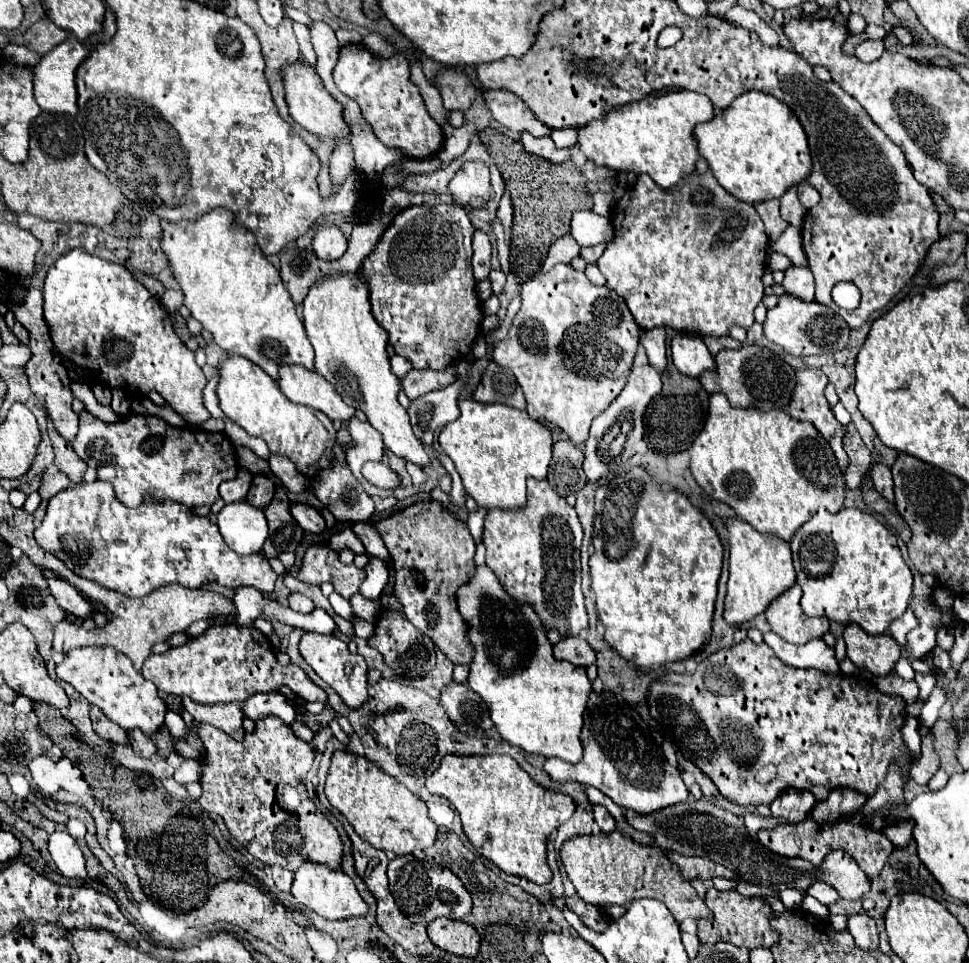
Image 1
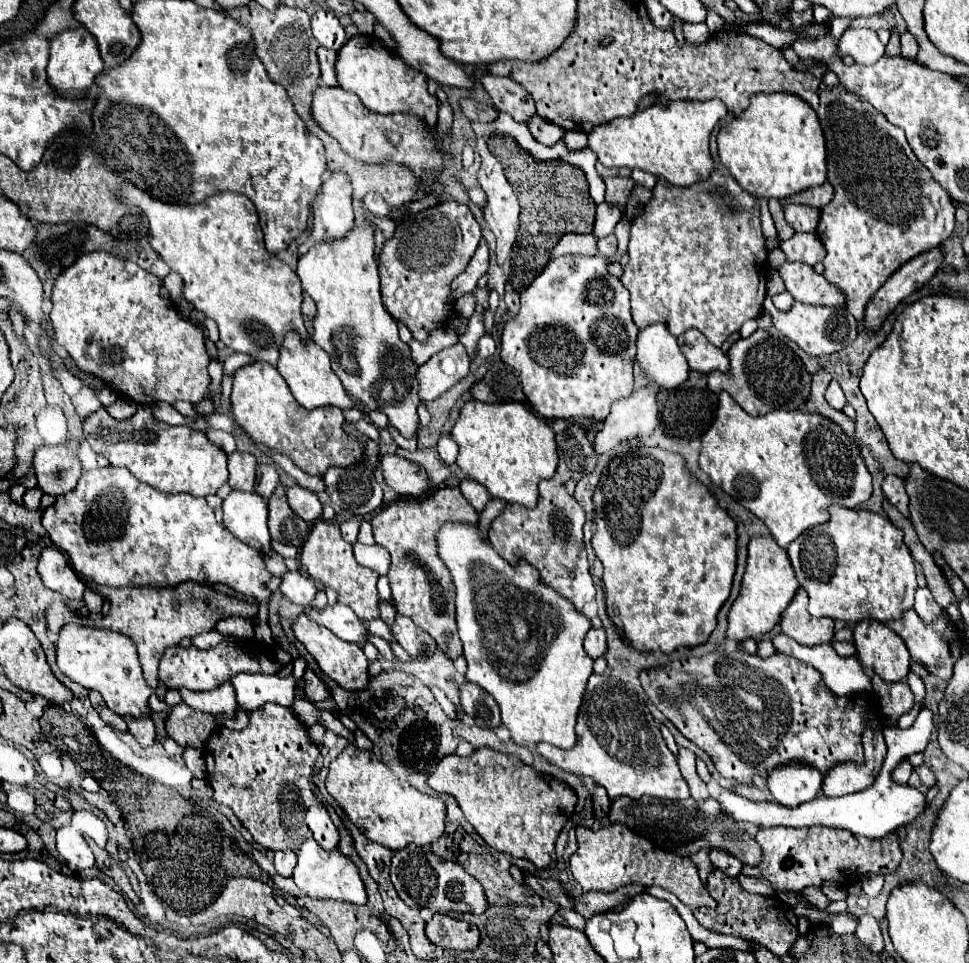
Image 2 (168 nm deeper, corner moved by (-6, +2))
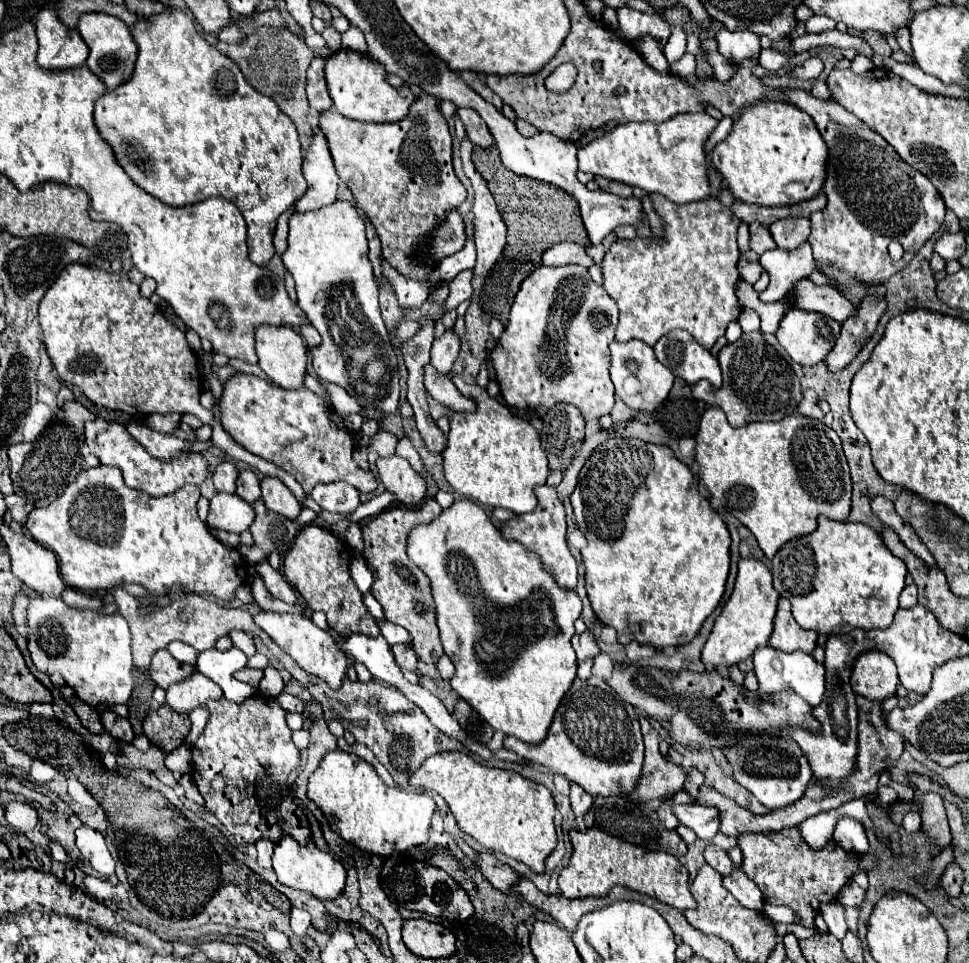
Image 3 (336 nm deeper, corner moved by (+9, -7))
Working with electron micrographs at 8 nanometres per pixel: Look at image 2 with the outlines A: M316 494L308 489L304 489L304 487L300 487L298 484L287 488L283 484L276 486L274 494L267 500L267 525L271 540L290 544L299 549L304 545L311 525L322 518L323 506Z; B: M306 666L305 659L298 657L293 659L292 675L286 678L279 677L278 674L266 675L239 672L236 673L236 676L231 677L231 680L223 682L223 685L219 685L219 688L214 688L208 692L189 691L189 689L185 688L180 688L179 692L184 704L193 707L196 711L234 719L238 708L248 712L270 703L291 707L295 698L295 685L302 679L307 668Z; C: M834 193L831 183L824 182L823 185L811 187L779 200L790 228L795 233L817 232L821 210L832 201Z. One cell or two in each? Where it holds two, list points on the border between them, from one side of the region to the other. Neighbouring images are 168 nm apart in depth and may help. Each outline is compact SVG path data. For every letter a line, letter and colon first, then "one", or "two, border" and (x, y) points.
A: two, border (286, 488), (287, 503), (310, 525)
B: two, border (228, 682), (232, 685), (239, 707)
C: two, border (783, 206), (789, 203), (800, 203), (821, 209)

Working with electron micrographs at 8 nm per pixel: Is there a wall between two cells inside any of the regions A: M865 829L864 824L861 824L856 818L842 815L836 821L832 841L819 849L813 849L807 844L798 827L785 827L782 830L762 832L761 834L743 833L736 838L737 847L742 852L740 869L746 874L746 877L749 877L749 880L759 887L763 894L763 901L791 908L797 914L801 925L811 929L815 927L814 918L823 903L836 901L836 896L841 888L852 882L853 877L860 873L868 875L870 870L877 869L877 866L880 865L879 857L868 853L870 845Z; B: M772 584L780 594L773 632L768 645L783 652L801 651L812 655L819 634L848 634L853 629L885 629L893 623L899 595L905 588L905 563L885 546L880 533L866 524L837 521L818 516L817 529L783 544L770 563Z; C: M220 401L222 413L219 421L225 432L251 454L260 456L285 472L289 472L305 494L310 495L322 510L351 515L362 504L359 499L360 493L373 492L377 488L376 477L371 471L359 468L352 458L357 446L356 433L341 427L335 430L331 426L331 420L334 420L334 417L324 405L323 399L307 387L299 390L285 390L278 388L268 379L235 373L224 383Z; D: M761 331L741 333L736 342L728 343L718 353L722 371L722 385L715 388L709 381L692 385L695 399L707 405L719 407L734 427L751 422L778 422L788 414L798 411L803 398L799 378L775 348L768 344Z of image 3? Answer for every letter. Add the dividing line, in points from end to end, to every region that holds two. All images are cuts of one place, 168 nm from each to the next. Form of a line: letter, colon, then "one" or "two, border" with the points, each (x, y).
A: two, border (832, 841), (836, 842), (843, 849), (867, 853)
B: two, border (780, 597), (784, 596), (788, 600), (795, 621), (805, 629), (812, 629), (817, 635)
C: two, border (359, 493), (350, 483), (335, 480), (319, 482), (309, 492), (310, 494)
D: one

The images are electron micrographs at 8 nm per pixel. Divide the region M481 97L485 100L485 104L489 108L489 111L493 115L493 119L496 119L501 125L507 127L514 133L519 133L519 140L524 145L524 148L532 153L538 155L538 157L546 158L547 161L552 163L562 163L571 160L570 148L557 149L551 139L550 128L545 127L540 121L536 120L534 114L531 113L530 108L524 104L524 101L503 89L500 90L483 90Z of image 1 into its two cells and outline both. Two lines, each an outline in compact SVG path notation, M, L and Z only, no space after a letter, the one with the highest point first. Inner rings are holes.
M503 89L483 90L481 97L485 100L493 119L510 131L519 134L529 132L534 136L550 135L550 128L536 120L530 108L514 93Z
M521 132L519 140L524 148L538 157L546 158L552 163L562 163L571 160L570 148L557 149L550 136L534 136L529 132Z

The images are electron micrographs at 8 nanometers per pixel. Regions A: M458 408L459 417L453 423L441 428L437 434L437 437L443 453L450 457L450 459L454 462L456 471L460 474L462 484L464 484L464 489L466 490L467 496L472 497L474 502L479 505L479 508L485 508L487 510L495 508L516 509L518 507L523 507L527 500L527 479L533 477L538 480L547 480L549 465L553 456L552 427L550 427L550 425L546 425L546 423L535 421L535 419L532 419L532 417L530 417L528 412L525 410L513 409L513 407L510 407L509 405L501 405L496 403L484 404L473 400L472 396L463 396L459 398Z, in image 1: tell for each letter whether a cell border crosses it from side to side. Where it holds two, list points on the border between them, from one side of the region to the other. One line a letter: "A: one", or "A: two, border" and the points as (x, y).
A: one

